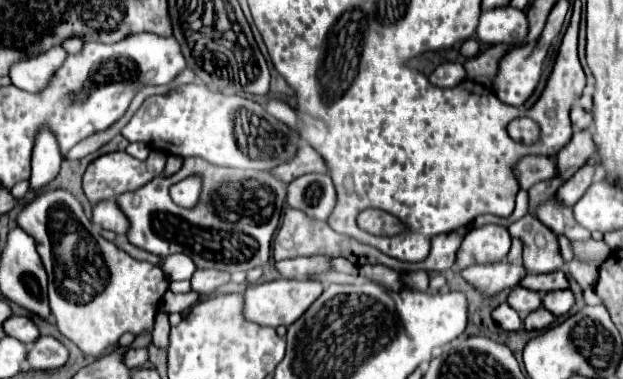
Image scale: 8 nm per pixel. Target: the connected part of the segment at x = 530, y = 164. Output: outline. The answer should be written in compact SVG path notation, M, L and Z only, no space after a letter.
M526 157L520 159L516 165L516 177L520 179L522 189L530 189L540 181L548 181L556 173L556 161L548 157Z

